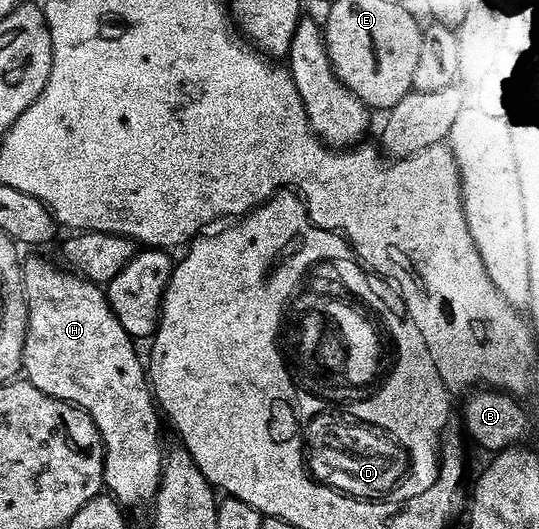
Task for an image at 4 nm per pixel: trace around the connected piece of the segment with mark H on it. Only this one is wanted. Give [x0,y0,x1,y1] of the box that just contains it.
[22,256,166,511]

